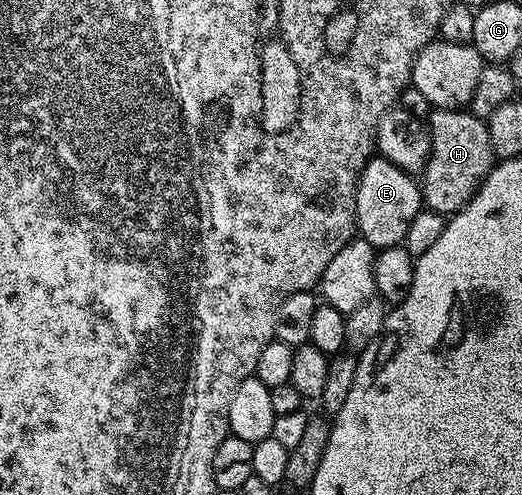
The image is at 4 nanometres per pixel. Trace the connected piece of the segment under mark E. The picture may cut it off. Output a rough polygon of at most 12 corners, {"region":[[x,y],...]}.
{"region":[[373,157],[356,183],[356,231],[399,247],[422,210],[422,187]]}

